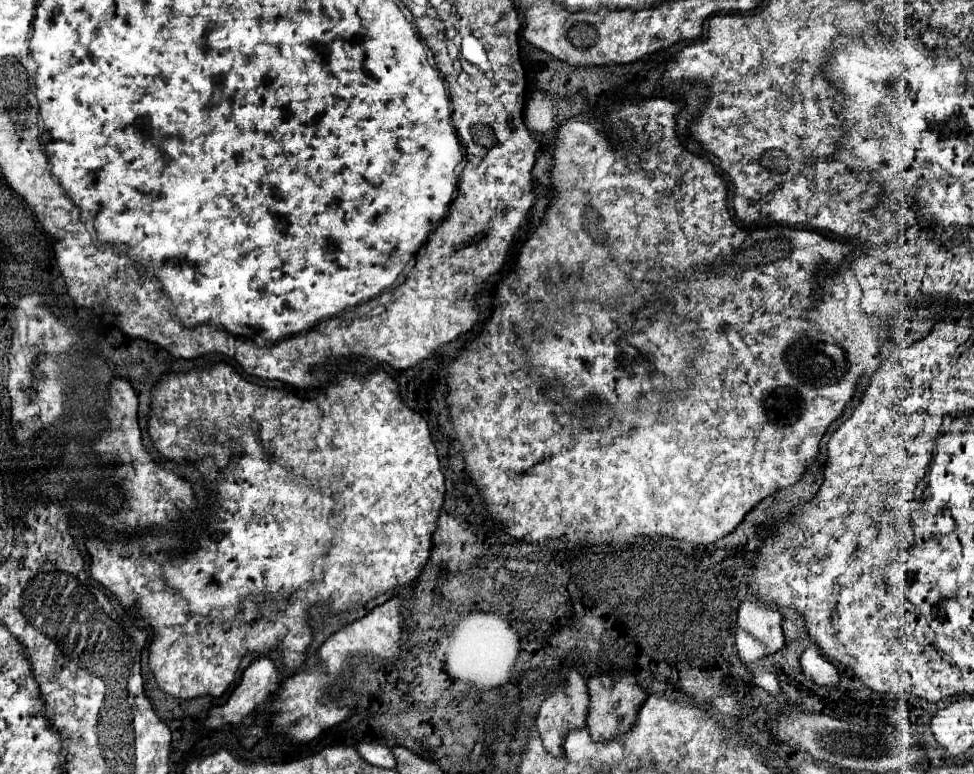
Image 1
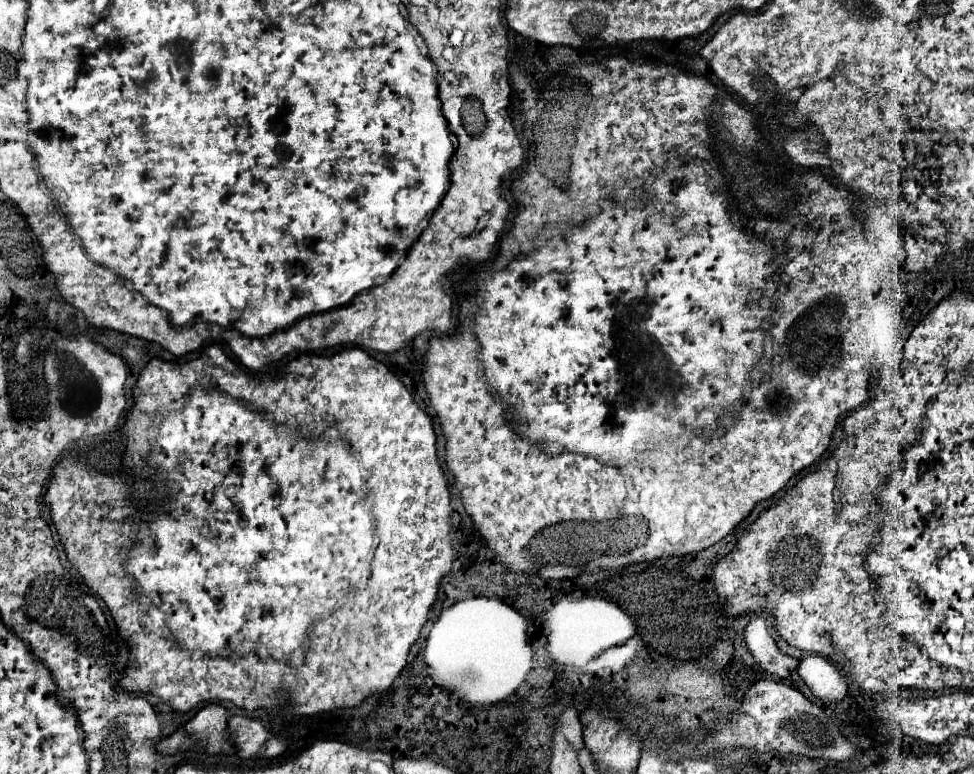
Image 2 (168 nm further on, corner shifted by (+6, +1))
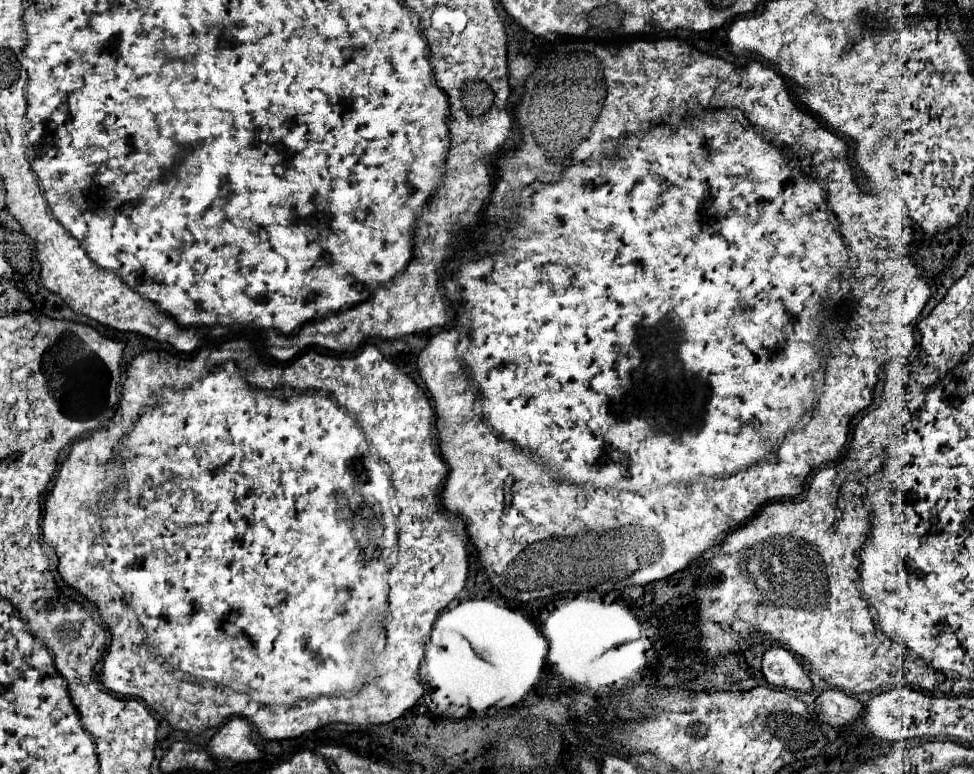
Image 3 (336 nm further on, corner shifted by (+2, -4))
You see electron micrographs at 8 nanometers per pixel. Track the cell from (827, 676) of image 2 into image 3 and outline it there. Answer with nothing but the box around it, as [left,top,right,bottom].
[816,690,862,726]

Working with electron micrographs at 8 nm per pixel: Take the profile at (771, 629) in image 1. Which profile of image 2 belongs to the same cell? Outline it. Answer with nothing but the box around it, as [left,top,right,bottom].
[744,617,798,679]

